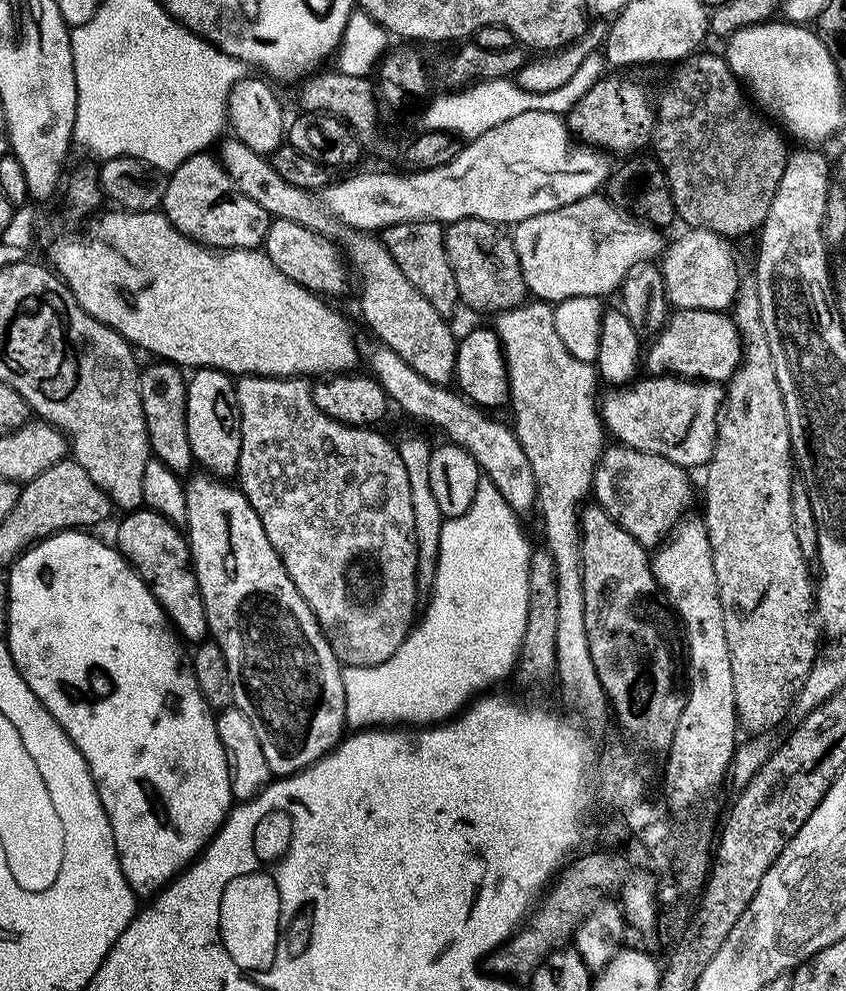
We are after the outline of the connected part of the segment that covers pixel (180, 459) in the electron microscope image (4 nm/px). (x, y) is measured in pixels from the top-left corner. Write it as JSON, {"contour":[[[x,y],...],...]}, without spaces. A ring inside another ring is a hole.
{"contour":[[[156,358],[151,362],[153,364],[140,368],[138,382],[142,414],[146,418],[148,447],[151,455],[162,462],[162,466],[170,466],[176,476],[184,478],[193,471],[191,468],[194,468],[190,434],[186,434],[186,376],[180,365],[171,364],[168,360]]]}

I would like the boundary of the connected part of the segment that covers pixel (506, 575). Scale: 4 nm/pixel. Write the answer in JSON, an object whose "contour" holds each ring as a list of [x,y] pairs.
{"contour":[[[482,478],[478,482],[478,490],[474,494],[474,502],[470,510],[461,516],[449,516],[442,526],[442,538],[440,539],[440,550],[438,554],[438,570],[430,589],[432,601],[428,604],[428,609],[423,609],[422,619],[409,632],[408,637],[394,650],[390,658],[381,664],[372,664],[368,668],[362,666],[347,666],[342,674],[342,686],[346,690],[346,718],[345,725],[352,730],[367,730],[377,726],[431,726],[446,720],[451,720],[471,701],[481,694],[487,693],[491,684],[496,684],[499,680],[504,680],[508,675],[513,675],[518,664],[520,647],[522,646],[522,634],[526,634],[526,606],[528,605],[528,557],[530,547],[528,540],[524,537],[524,528],[520,525],[521,517],[498,494],[498,486],[490,482],[487,478]]]}

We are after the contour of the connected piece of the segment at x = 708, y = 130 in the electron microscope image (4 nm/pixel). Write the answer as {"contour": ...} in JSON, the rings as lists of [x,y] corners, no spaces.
{"contour":[[[697,51],[675,65],[676,73],[661,90],[660,101],[655,101],[654,158],[668,179],[677,217],[684,219],[688,228],[710,230],[725,238],[744,236],[764,225],[770,202],[774,202],[774,190],[778,190],[782,170],[786,170],[790,148],[784,145],[781,129],[769,123],[750,103],[727,59],[704,51]]]}

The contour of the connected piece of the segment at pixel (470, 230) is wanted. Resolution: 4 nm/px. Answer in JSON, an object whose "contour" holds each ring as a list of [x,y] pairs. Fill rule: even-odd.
{"contour":[[[469,216],[467,220],[456,220],[447,225],[444,245],[448,264],[454,270],[454,282],[458,282],[460,302],[465,309],[468,307],[476,312],[499,314],[519,308],[529,299],[522,266],[518,262],[516,243],[503,227],[489,220]]]}

